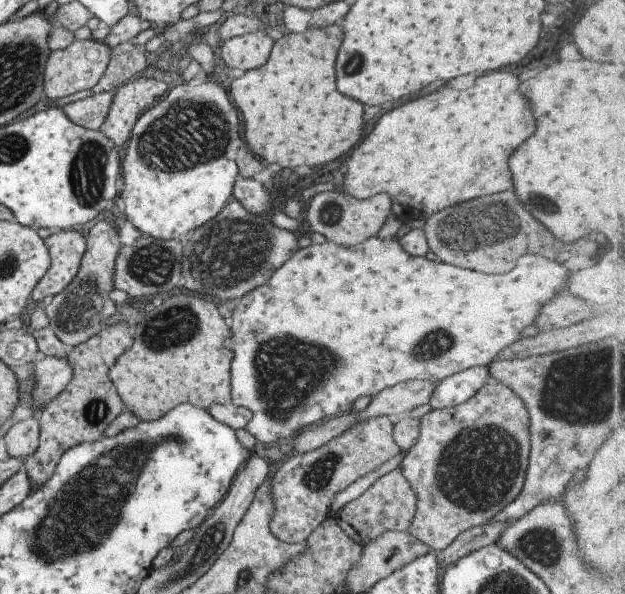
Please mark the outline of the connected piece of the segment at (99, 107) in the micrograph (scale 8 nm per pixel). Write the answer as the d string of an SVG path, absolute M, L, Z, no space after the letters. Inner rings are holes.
M113 91L88 94L81 100L62 106L63 114L73 124L84 129L99 131L107 116Z

